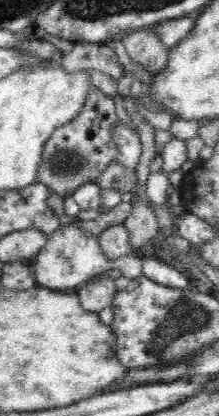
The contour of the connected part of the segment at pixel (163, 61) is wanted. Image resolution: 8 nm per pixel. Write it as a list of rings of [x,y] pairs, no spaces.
[[[152,29],[135,30],[126,33],[121,42],[131,60],[141,64],[152,77],[161,73],[169,63],[169,52]]]

